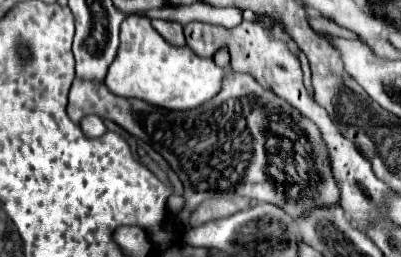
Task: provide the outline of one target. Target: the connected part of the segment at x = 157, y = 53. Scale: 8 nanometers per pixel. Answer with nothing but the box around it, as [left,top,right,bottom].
[105,16,227,110]

